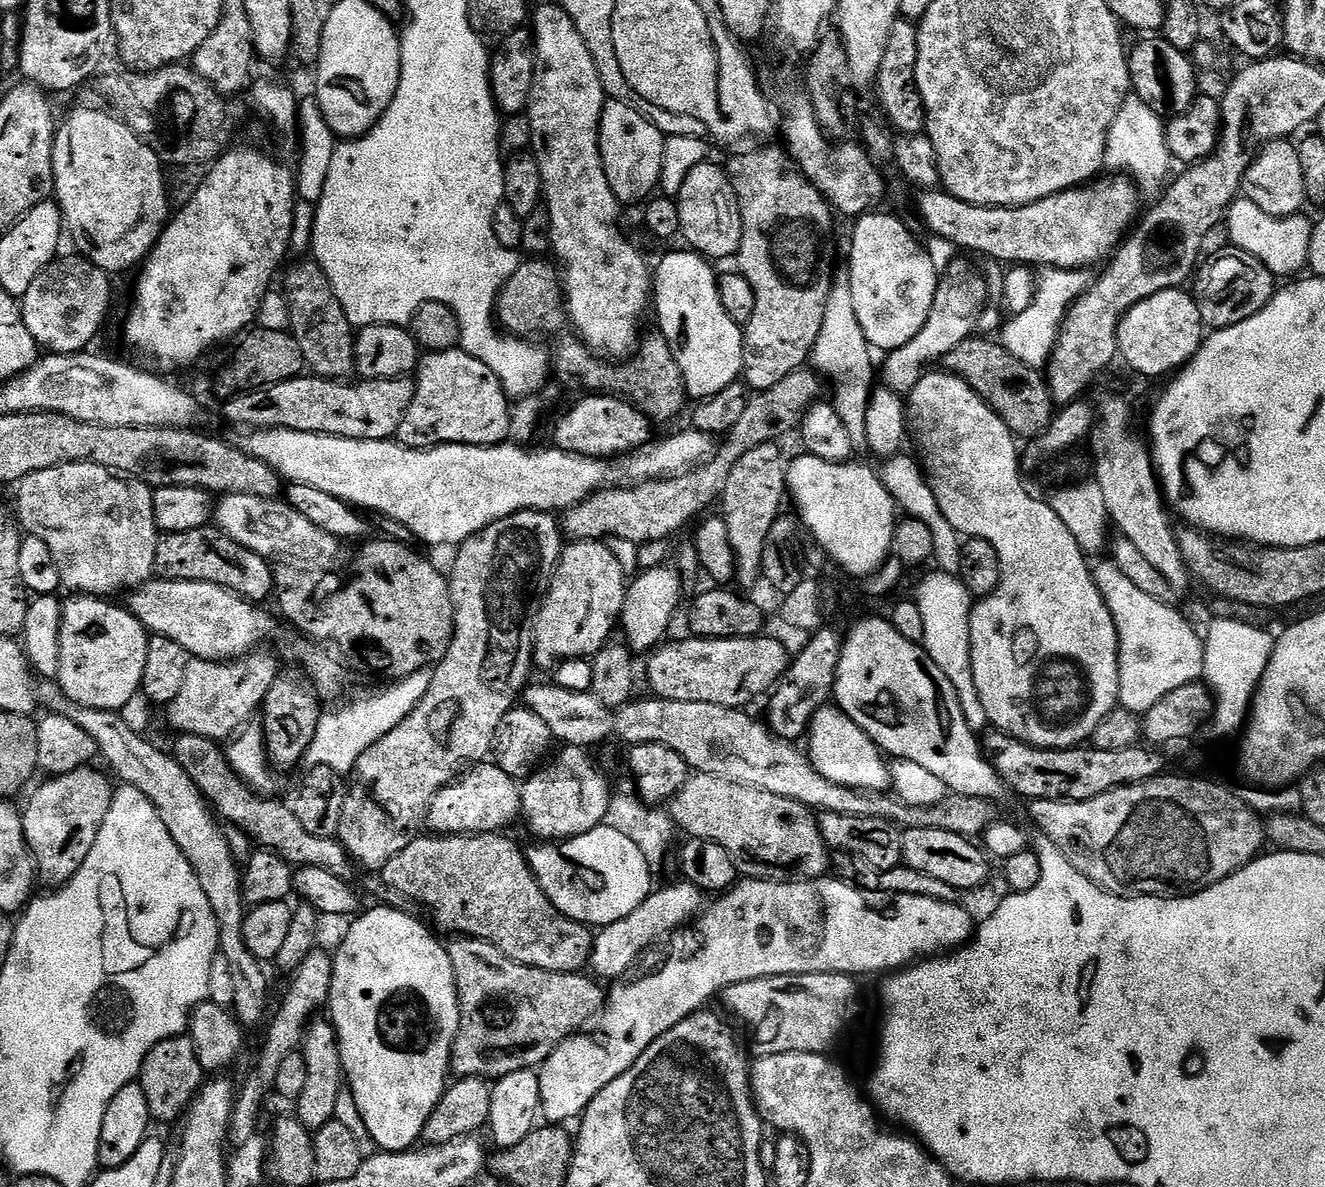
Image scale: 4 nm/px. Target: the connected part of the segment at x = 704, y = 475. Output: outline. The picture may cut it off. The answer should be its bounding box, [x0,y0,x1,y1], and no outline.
[563,366,821,546]

